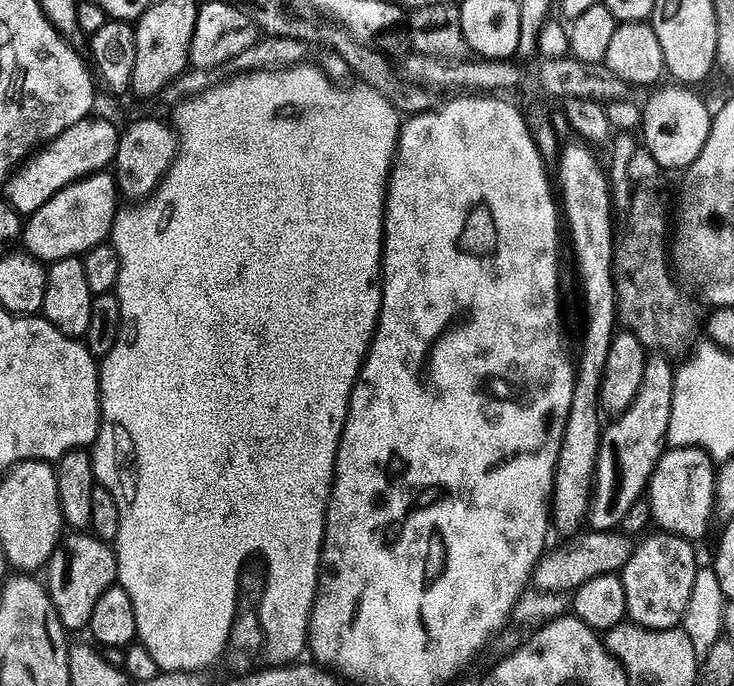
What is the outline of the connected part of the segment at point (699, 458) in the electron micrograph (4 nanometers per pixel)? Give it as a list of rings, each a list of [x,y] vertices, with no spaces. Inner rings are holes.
[[[672,448],[665,451],[646,493],[647,503],[652,505],[655,527],[683,540],[699,542],[707,534],[708,526],[714,522],[716,470],[717,465],[712,457],[701,448]]]

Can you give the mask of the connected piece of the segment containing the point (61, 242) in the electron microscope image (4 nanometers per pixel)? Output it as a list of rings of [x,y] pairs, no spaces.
[[[111,175],[85,176],[85,178],[61,190],[56,196],[50,198],[41,209],[30,216],[24,230],[23,247],[41,262],[55,262],[71,256],[83,257],[84,253],[94,246],[105,243],[111,237],[112,224],[116,221],[118,211],[116,200],[118,201],[118,185]]]

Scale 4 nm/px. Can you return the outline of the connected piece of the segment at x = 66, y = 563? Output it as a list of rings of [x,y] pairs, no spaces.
[[[91,534],[65,535],[46,565],[47,572],[48,594],[58,610],[58,618],[72,634],[88,628],[90,618],[94,618],[94,606],[98,606],[102,594],[113,588],[118,580],[115,551]]]

